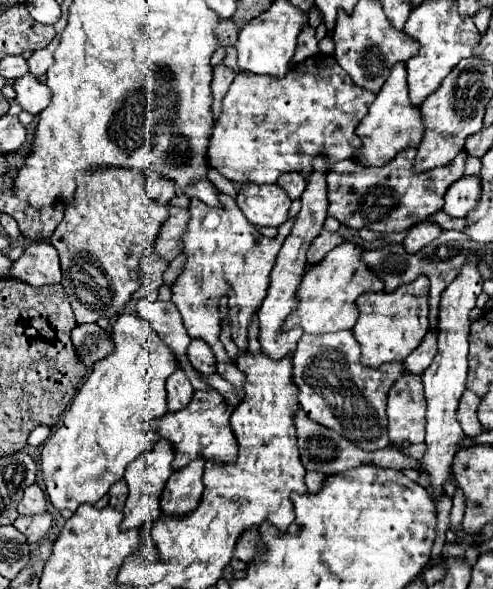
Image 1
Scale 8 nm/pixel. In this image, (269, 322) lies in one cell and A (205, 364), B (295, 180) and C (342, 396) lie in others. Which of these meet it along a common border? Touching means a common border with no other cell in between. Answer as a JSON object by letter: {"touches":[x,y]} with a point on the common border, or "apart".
{"A":"apart","B":{"touches":[304,189]},"C":{"touches":[296,345]}}

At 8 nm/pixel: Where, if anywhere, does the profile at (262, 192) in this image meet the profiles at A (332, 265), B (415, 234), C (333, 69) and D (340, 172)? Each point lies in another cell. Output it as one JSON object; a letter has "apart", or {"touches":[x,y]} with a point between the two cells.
{"A":"apart","B":"apart","C":{"touches":[259,183]},"D":"apart"}

